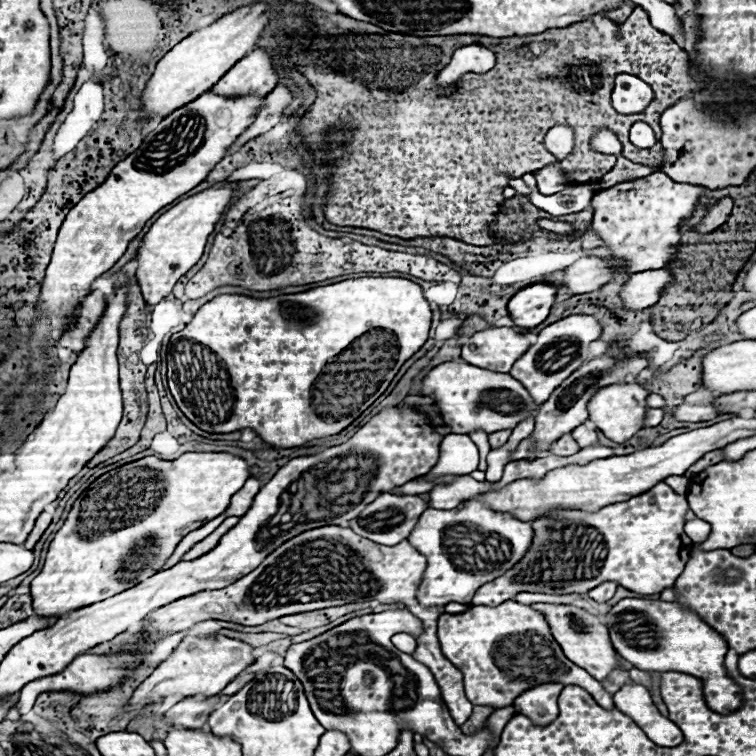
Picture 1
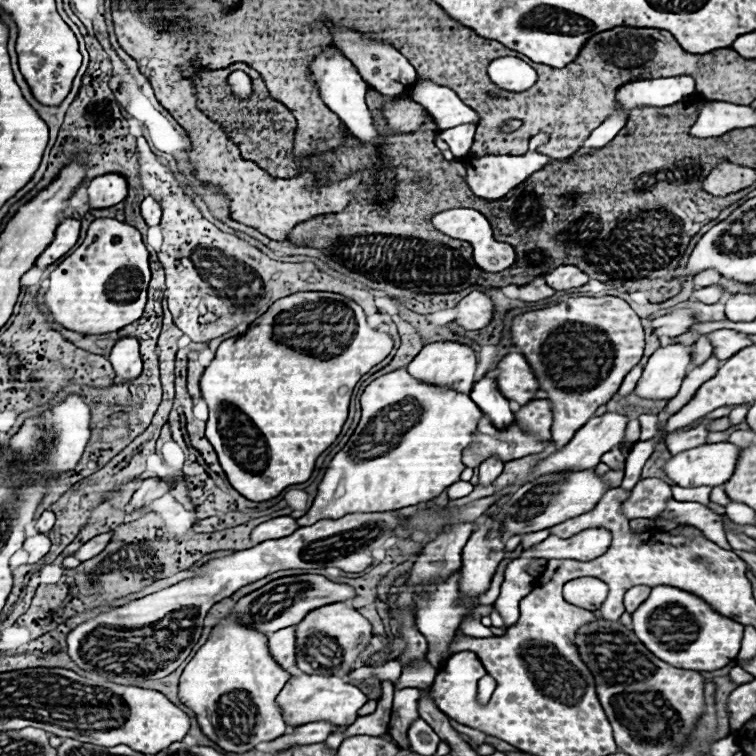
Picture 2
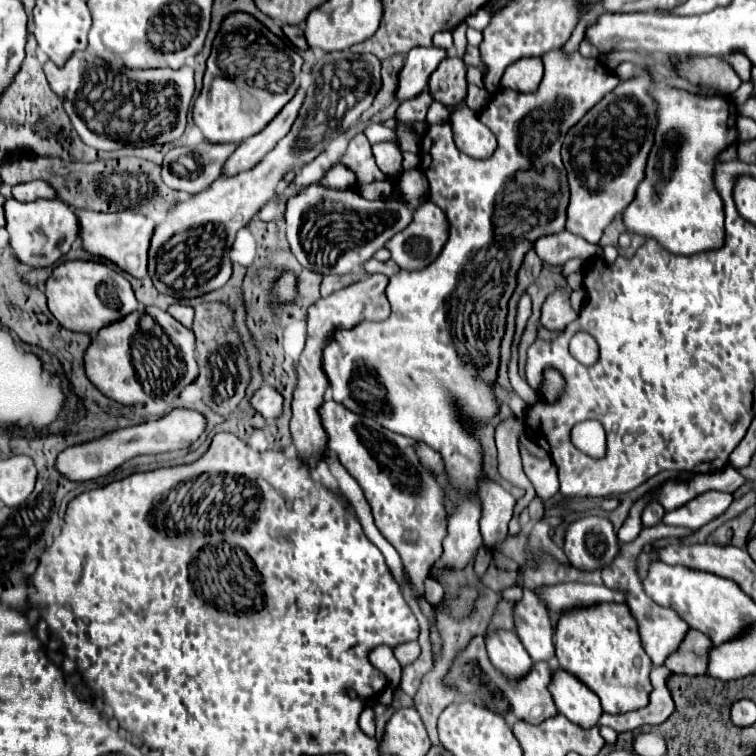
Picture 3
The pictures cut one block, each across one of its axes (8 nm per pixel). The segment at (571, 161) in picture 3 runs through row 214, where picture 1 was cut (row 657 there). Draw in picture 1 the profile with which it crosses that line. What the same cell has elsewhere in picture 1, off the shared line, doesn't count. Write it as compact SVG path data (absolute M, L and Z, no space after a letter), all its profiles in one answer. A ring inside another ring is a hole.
M532 604L532 608L544 614L552 630L552 636L562 646L566 658L572 660L576 666L584 668L588 674L592 674L592 678L604 680L614 668L620 666L616 658L616 650L612 648L612 642L608 636L608 628L600 624L598 616L592 616L582 608L566 606L566 604Z

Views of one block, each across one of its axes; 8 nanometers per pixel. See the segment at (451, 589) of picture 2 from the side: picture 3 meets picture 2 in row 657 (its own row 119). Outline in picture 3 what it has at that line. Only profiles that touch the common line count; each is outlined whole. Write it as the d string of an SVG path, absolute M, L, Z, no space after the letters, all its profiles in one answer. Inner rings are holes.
M432 102L428 110L428 122L446 122L448 118L450 118L450 110L440 102Z

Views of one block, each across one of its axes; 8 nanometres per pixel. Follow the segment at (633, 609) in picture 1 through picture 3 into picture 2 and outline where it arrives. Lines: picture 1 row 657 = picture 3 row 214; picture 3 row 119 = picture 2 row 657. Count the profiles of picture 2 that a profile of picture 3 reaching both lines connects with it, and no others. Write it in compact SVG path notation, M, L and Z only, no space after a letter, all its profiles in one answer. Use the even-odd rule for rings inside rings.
M654 586L652 594L632 614L634 632L640 642L660 660L674 668L712 672L736 660L744 626L718 614L700 596L676 586Z

